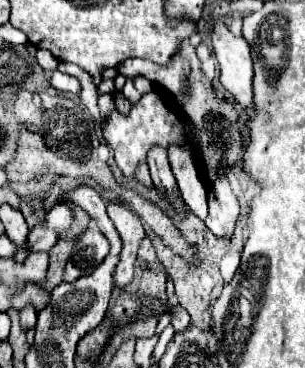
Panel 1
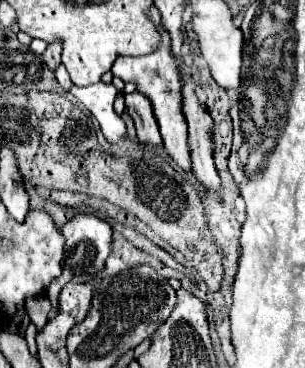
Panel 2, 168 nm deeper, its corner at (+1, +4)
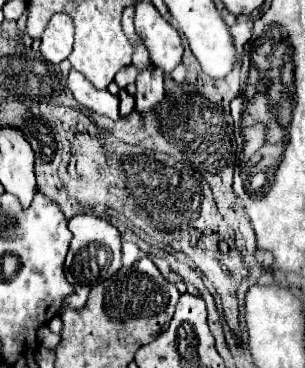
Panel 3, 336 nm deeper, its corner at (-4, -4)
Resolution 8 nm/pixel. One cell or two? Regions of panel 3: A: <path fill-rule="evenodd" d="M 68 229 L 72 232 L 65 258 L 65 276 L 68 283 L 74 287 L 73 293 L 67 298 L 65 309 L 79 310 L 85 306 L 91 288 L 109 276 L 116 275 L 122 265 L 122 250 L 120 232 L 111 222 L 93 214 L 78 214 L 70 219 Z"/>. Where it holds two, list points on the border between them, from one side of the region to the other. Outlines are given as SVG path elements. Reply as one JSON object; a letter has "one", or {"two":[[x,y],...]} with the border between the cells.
{"A":"one"}

